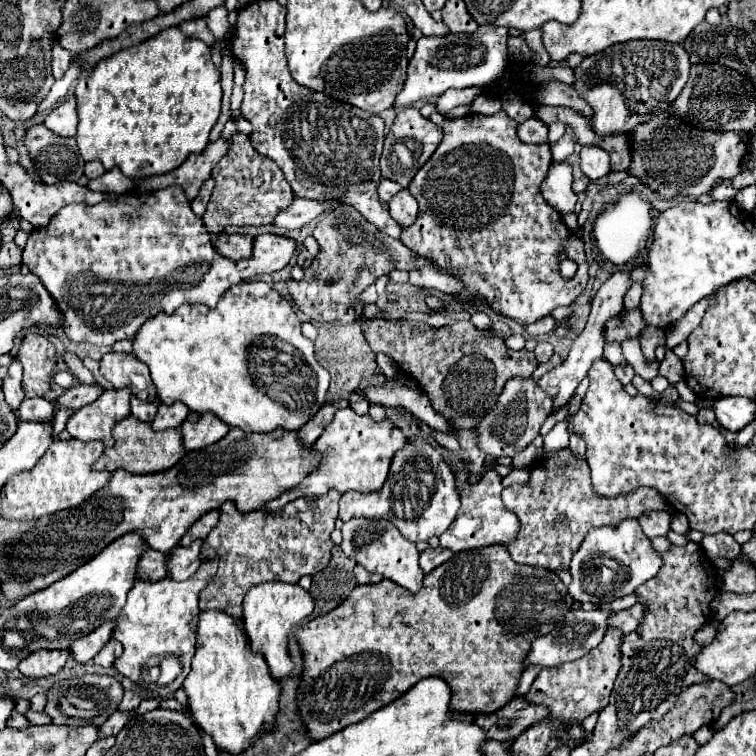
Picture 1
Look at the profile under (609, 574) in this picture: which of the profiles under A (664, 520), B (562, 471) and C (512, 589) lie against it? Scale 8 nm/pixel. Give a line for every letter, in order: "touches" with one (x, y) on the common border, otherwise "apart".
A: touches (643, 530)
B: touches (592, 528)
C: touches (569, 593)

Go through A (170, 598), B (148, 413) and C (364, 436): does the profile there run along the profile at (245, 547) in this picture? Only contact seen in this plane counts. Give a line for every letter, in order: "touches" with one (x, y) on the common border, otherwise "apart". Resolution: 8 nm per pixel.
A: touches (207, 584)
B: apart
C: touches (317, 495)

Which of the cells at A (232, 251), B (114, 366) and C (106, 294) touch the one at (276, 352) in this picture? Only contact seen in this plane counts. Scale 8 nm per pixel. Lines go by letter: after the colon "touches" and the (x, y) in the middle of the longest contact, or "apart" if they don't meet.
A: apart
B: touches (149, 372)
C: touches (190, 303)

